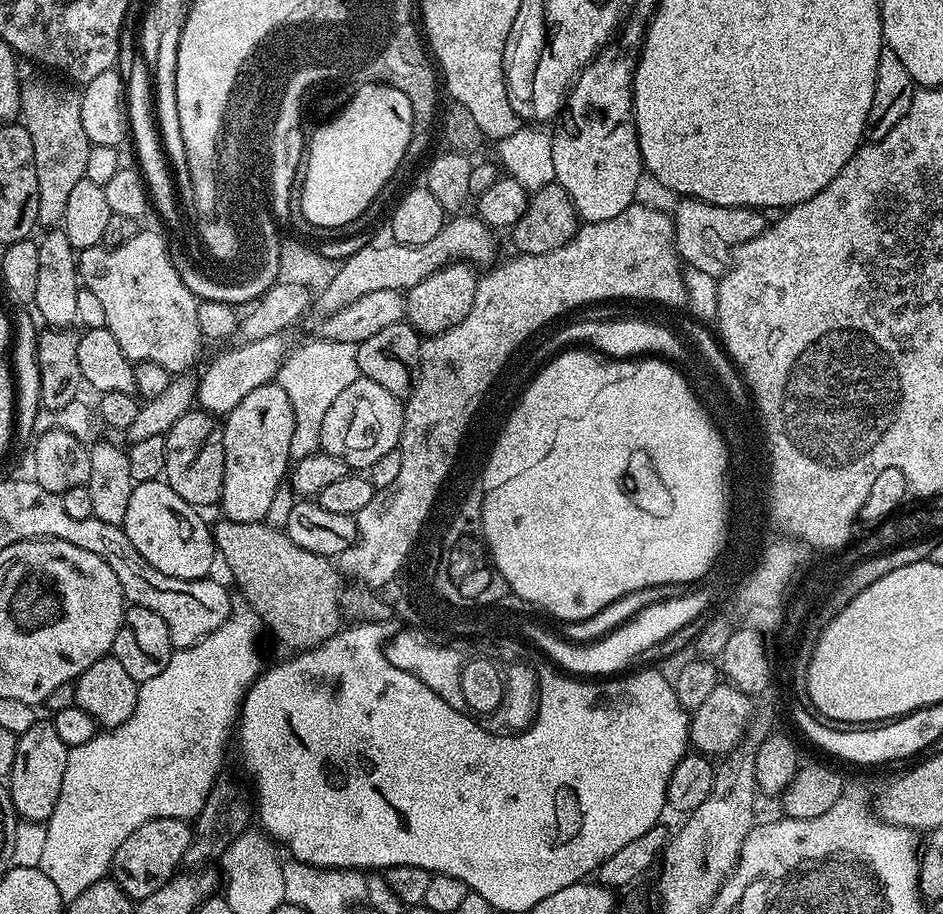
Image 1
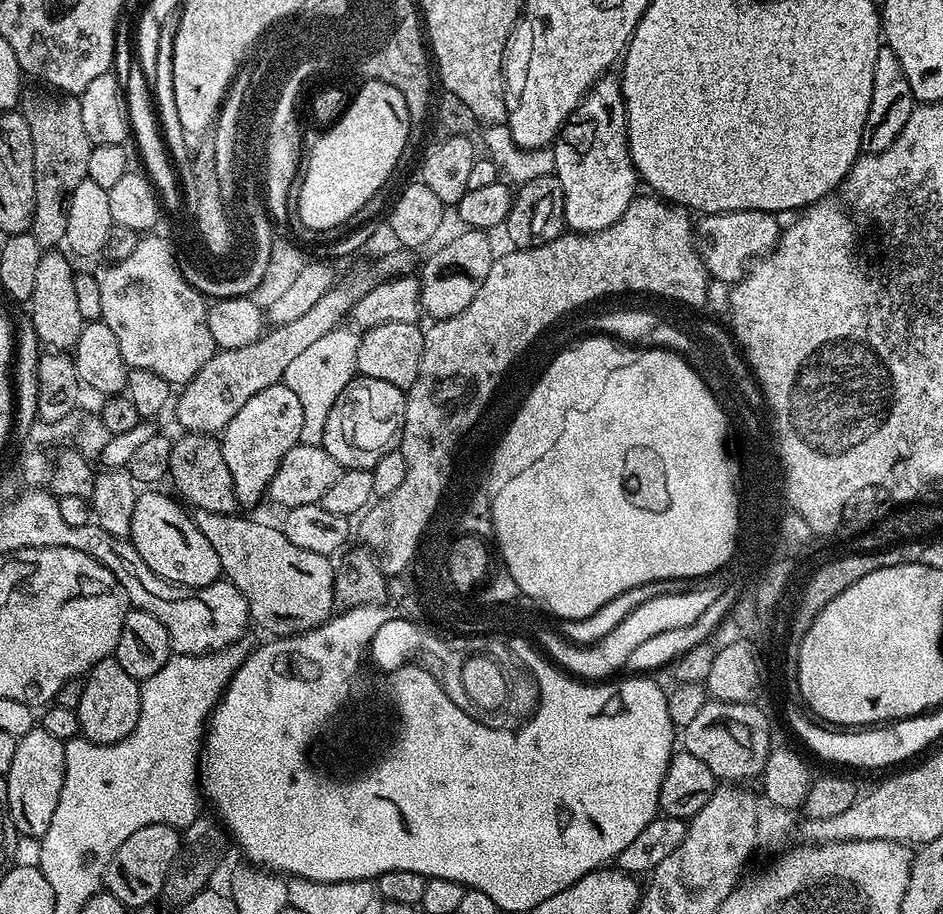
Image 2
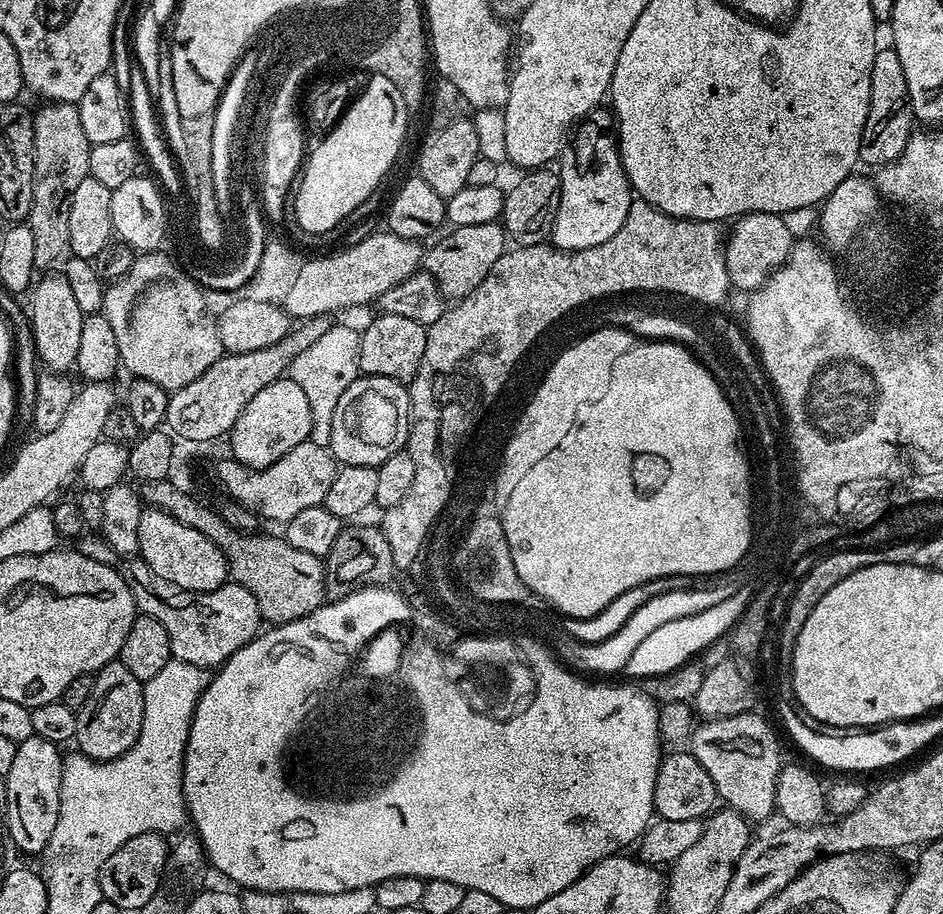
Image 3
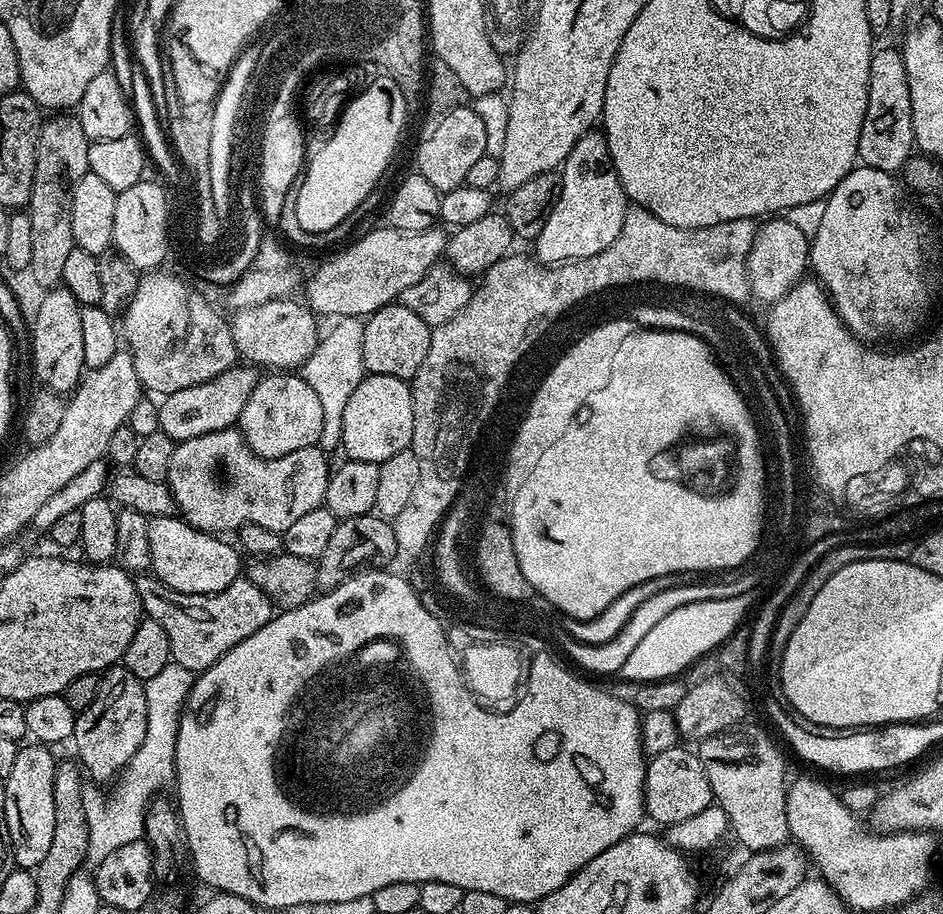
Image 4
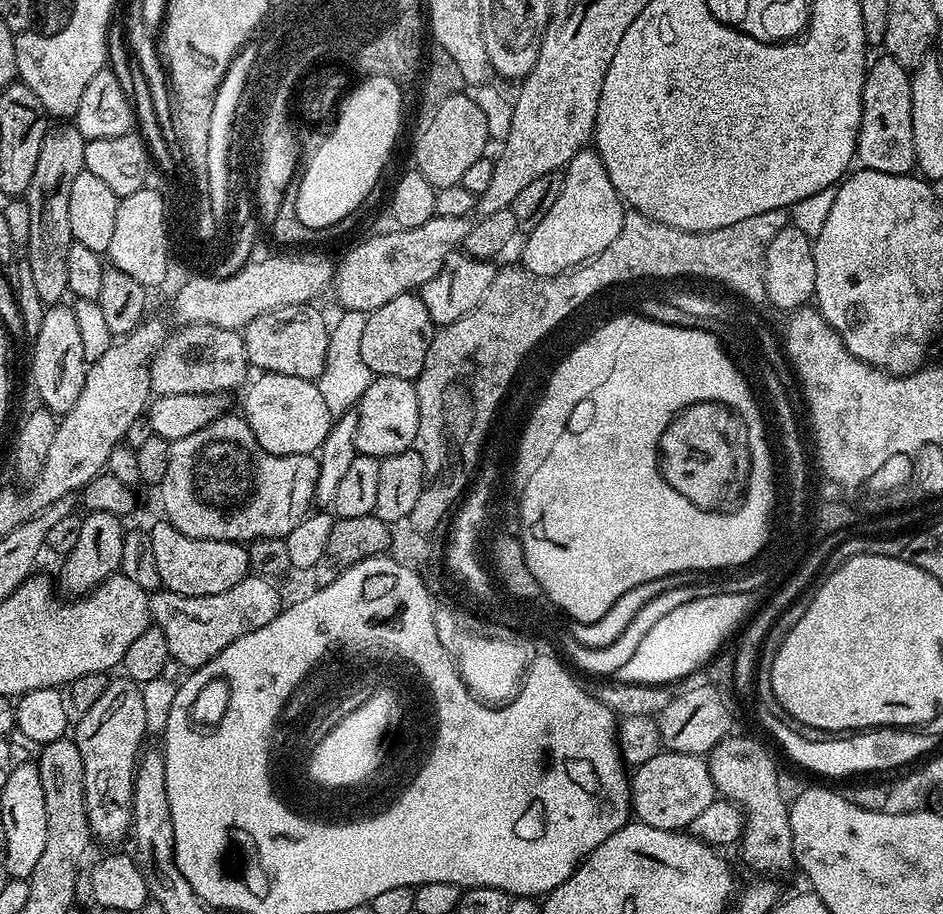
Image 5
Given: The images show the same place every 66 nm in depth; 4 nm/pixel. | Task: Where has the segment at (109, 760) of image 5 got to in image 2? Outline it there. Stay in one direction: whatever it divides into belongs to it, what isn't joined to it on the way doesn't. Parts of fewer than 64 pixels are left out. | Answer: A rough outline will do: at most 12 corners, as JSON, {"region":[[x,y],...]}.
{"region":[[115,658],[86,673],[79,735],[116,744],[140,717],[140,686]]}

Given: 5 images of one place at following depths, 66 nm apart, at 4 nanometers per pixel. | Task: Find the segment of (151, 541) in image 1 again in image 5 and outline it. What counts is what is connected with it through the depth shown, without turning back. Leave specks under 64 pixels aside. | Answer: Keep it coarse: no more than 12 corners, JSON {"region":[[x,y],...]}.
{"region":[[160,518],[150,529],[169,592],[222,594],[249,575],[234,540],[182,534]]}

